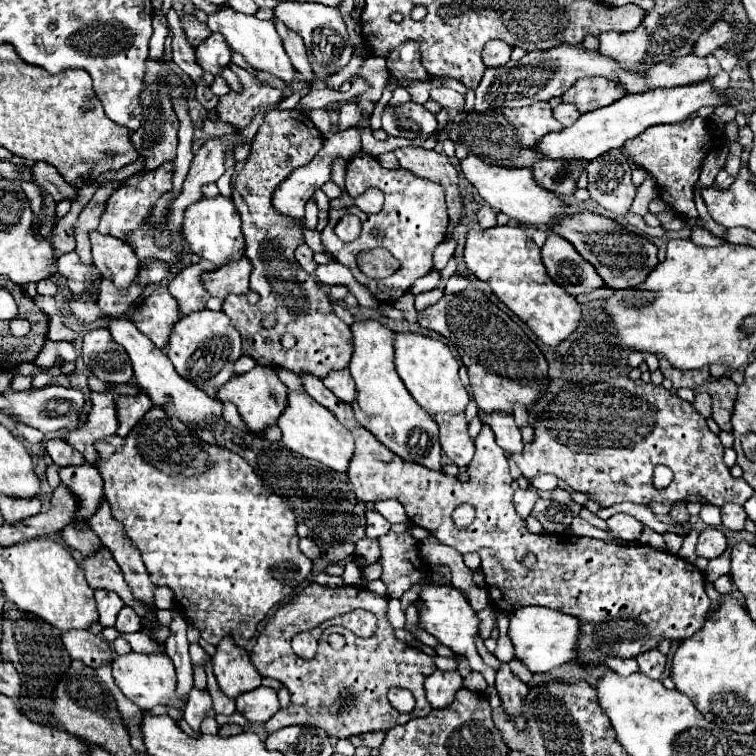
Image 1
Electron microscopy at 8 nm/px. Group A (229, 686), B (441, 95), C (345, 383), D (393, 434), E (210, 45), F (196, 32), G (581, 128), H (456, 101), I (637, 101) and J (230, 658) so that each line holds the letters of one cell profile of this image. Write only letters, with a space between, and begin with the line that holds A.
A J
B H
C
D
E
F
G I

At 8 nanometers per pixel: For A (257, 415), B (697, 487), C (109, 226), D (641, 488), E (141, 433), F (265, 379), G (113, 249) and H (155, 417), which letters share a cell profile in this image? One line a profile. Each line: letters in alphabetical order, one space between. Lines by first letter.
A F
B D
C
E H
G

